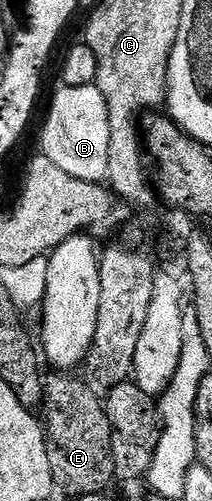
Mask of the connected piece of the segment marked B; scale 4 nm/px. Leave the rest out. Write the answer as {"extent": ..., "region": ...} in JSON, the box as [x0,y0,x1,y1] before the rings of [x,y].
{"extent":[41,85,111,183],"region":[[[96,85],[83,88],[60,87],[61,91],[49,106],[49,119],[41,134],[44,157],[50,158],[63,172],[84,182],[104,183],[108,179],[107,148],[111,148],[111,120],[107,112],[107,100]]]}

